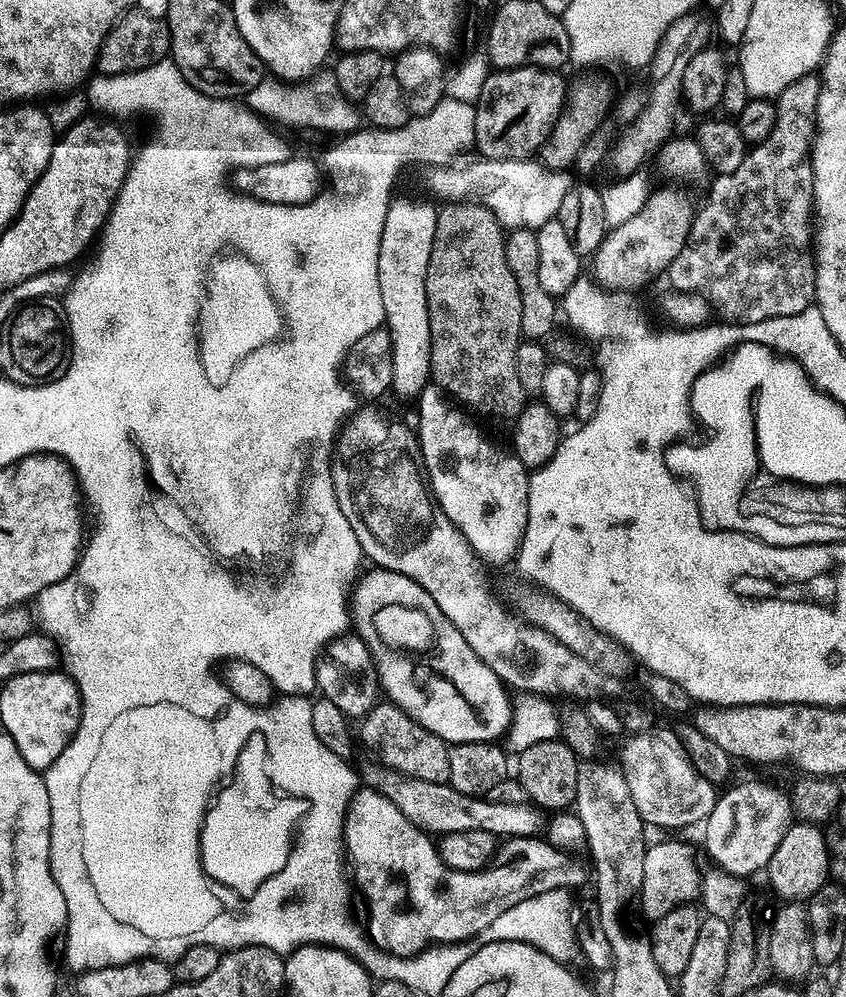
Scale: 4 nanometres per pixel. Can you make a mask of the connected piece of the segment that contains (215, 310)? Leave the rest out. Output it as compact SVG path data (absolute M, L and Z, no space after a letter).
M224 252L217 255L206 270L206 294L201 297L198 309L200 318L196 320L196 332L203 349L204 370L213 381L221 382L231 375L237 363L245 360L262 346L277 343L282 332L283 309L269 290L264 272L248 256L241 252Z

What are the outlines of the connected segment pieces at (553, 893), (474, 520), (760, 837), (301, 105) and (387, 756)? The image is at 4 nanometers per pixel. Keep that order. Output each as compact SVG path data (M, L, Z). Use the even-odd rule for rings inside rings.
M559 888L538 894L534 898L526 898L526 902L518 902L518 906L510 906L506 914L498 914L498 918L494 918L494 922L488 927L487 942L522 942L549 954L559 964L571 968L585 967L585 955L576 938L571 896L569 889Z
M434 382L428 383L418 393L416 402L420 425L415 425L414 431L420 438L422 458L428 471L428 483L432 485L432 495L435 496L437 504L446 514L446 518L450 518L450 522L458 526L466 542L470 542L470 546L480 555L485 565L504 564L507 560L509 563L519 551L528 521L529 469L525 468L515 452L503 452L498 445L491 444L484 437L483 430L471 420L473 417L463 407L453 403L448 393Z
M756 780L745 784L733 783L716 797L714 810L710 810L702 825L704 848L717 869L732 876L748 878L756 871L767 869L778 842L793 823L794 813L787 795L782 796L776 789Z
M333 75L323 76L315 77L310 86L289 86L274 78L265 78L248 92L244 98L246 106L251 112L267 121L292 126L291 129L294 130L309 126L321 130L324 134L334 132L338 136L357 131L362 124L359 107L353 101L345 98Z
M391 702L377 703L376 707L368 711L363 717L361 728L358 728L358 740L365 744L370 751L376 752L381 765L401 772L403 776L413 776L426 782L447 784L450 778L449 743L438 734L426 730L414 718L410 718Z

